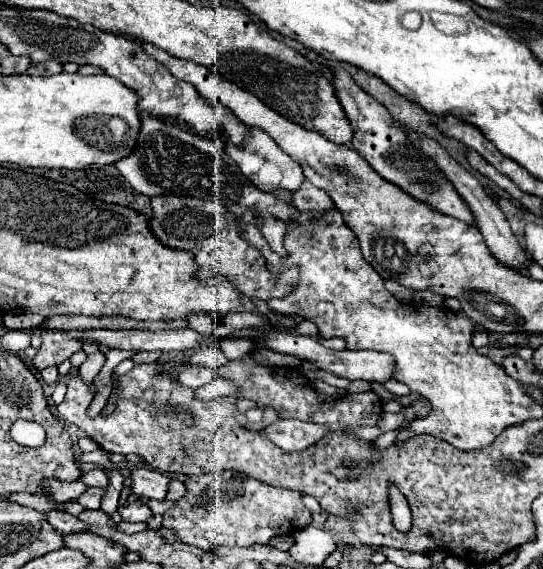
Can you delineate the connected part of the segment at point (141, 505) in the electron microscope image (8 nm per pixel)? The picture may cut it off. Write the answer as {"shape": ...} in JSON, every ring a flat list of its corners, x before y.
{"shape":[[138,500,138,502,132,502,132,504,122,504,118,508,118,514,126,522,146,522,152,516,152,512,150,512,150,508,144,500]]}

